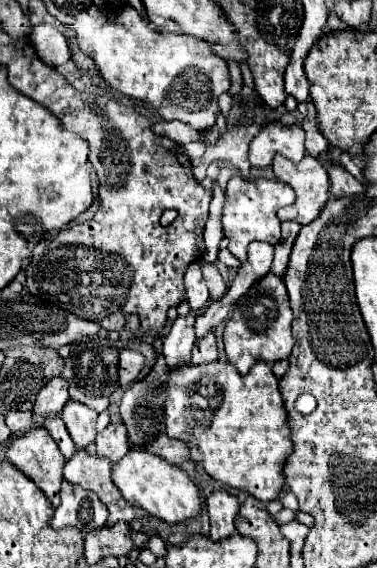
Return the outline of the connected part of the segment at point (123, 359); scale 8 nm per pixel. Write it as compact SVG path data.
M130 348L120 350L120 386L122 388L128 388L138 378L142 368L144 368L144 356L140 352Z

